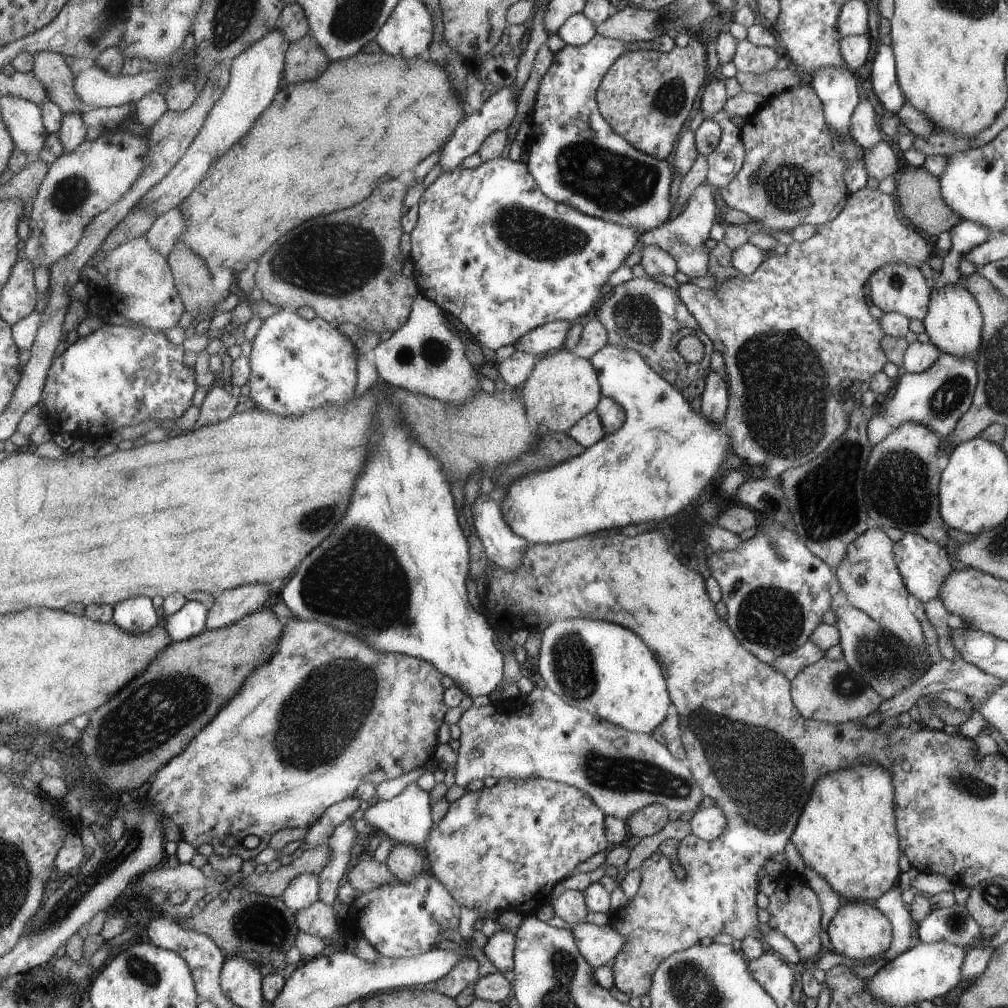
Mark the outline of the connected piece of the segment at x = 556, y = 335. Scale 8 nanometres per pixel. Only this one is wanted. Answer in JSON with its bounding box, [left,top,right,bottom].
[514,320,573,357]

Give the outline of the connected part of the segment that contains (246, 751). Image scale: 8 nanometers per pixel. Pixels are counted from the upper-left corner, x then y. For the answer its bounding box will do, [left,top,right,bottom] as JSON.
[147,614,449,861]

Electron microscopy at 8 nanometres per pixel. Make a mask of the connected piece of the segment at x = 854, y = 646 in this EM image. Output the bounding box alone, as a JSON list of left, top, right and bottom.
[835,607,927,700]

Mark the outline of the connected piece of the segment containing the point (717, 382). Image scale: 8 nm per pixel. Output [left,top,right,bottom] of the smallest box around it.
[700,370,730,422]

